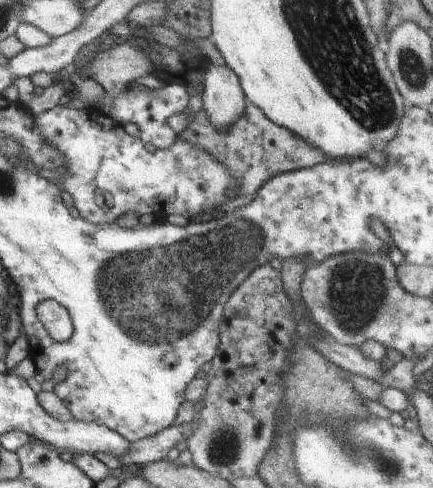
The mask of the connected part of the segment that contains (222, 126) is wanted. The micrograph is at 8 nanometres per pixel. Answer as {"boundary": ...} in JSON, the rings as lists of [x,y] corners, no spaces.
{"boundary":[[[207,65],[203,79],[203,110],[219,132],[229,131],[242,115],[248,101],[234,71],[227,65]]]}

